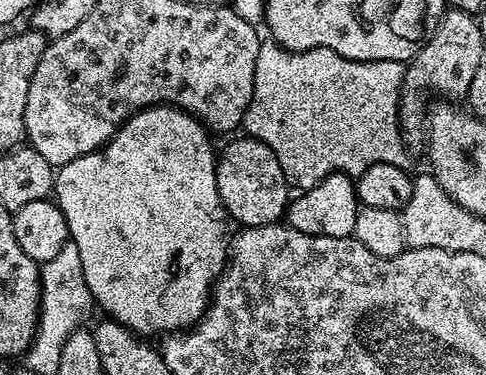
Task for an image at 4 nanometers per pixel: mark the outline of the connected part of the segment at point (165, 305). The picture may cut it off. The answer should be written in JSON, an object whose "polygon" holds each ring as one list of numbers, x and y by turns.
{"polygon":[[152,105,149,109,142,109,138,113,133,113,124,124,119,127,116,132,114,132,114,137,111,141,107,141,101,149,97,149,95,153,89,153,84,155,80,159,72,159,72,163,61,166,57,170,54,179,54,191,53,196,58,202,60,211,64,211,64,219,68,223,68,231,70,232,70,241,73,245,80,251,80,263,84,267,84,279,88,283,88,291,94,297,95,306,100,310,103,309,105,316,111,321,118,321,125,329,130,330,131,333,141,335,146,339,154,339,150,337,157,338,159,335,169,335,175,331,185,331,198,324,198,321,206,314,206,306,210,303,210,294,214,287,214,282,222,276,222,270,226,268,226,262,228,260,228,250,232,244,232,232,230,233,230,228,232,228,231,222,228,220,228,214,226,209,222,205,222,200,218,194,218,188,216,187,216,175,214,174,214,166,216,164,216,145,212,142,211,134,208,132,205,125,201,121,198,121,191,115,191,113,186,113,184,110,179,109,172,105]]}

